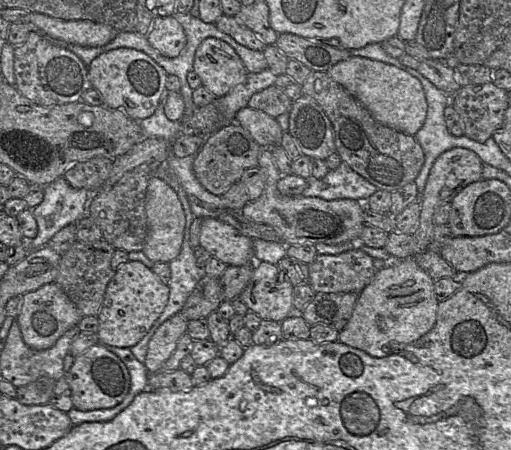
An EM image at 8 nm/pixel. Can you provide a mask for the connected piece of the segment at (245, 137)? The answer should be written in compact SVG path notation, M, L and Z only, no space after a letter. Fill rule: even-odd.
M231 123L206 137L200 150L193 154L193 172L207 191L222 196L240 181L247 169L258 167L261 150L262 147L246 129L237 123Z

